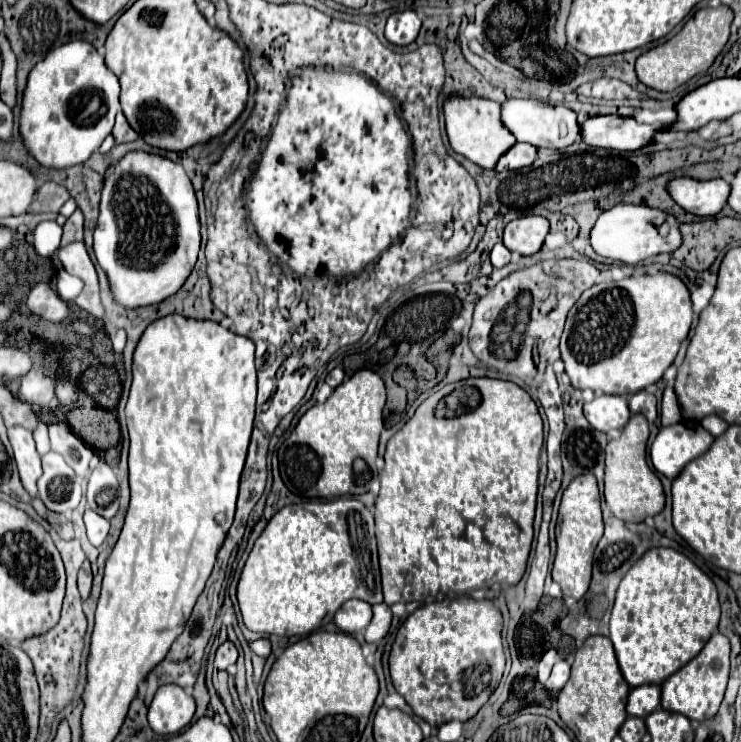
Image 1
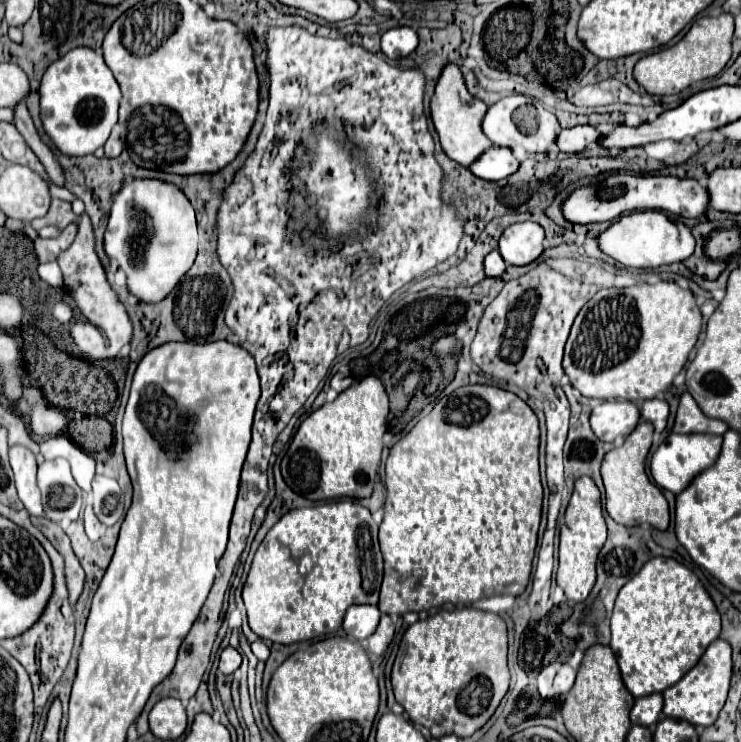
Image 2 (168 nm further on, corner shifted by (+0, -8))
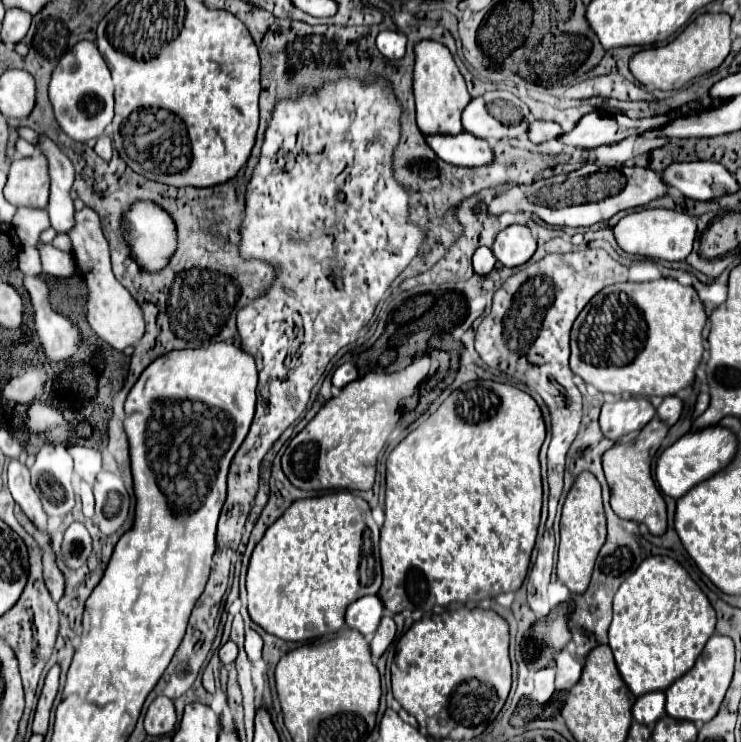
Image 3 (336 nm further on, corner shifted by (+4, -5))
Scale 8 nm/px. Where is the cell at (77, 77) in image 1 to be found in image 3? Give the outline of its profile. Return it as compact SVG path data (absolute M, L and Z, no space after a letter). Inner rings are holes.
M79 42L71 52L67 52L59 64L55 66L53 74L51 74L51 82L49 82L49 100L55 112L55 120L61 126L61 130L77 140L77 142L89 142L91 138L99 138L103 134L103 130L111 124L113 120L113 80L111 80L111 72L105 64L105 60L101 58L97 46L93 42Z

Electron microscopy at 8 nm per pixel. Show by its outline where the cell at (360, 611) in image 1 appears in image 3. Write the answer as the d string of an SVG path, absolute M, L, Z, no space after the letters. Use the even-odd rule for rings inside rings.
M365 596L355 600L347 608L345 624L353 630L359 630L363 636L371 636L377 630L381 616L383 616L383 604L379 596Z

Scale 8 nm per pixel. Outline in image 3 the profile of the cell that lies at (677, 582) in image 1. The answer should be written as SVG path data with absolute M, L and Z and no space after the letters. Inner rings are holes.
M649 556L641 566L619 586L613 598L613 622L609 626L609 646L613 650L617 668L635 696L667 690L667 686L683 676L695 664L705 642L715 632L715 610L701 588L691 580L687 570L667 556Z

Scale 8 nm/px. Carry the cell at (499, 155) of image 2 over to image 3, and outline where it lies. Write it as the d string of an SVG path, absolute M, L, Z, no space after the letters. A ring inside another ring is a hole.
M465 132L459 134L459 138L429 138L425 136L429 146L435 150L435 154L455 166L465 168L477 168L477 166L489 166L495 162L495 152L487 140L475 138L473 134Z

